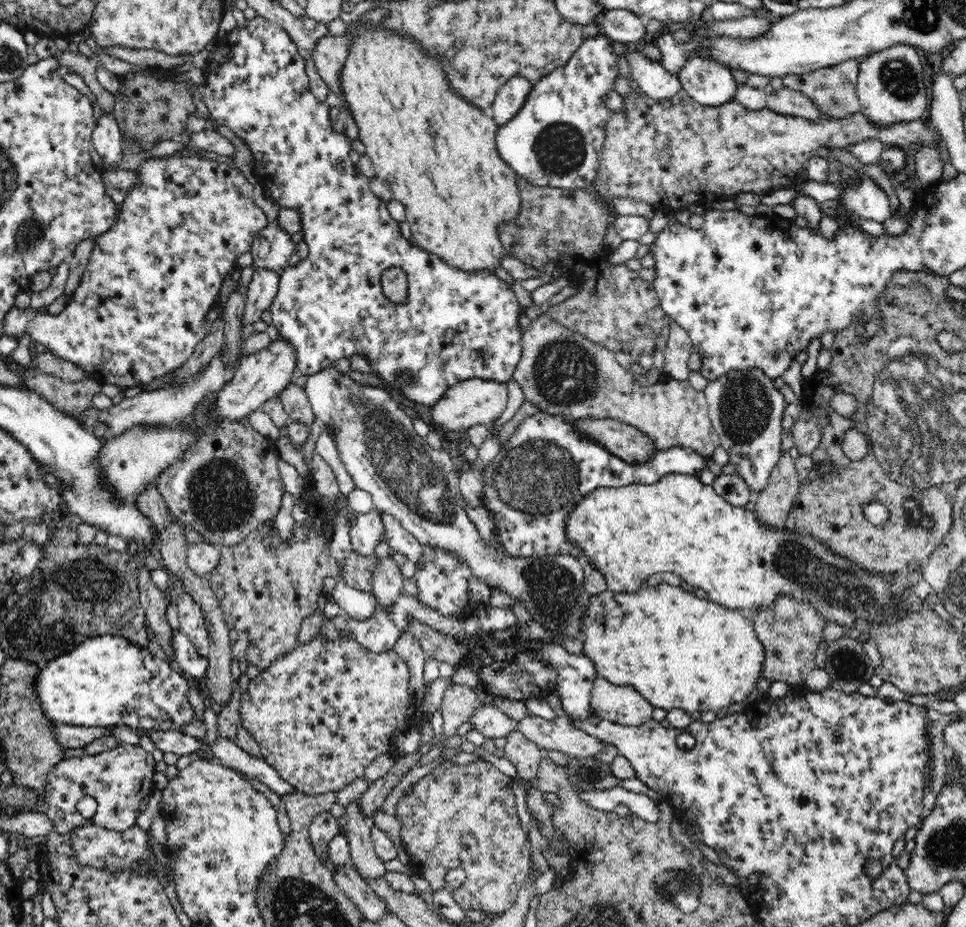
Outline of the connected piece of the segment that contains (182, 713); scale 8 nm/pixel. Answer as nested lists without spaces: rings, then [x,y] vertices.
[[[104,634],[100,638],[90,638],[86,644],[64,656],[48,660],[38,672],[34,687],[40,699],[40,707],[54,724],[88,728],[126,724],[132,729],[146,731],[180,731],[184,724],[190,724],[195,720],[196,714],[186,697],[190,690],[188,680],[178,671],[174,671],[170,663],[166,655],[164,658],[156,656],[148,647],[136,645],[120,636]]]

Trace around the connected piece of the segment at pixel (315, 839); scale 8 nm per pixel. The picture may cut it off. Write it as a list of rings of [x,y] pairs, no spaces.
[[[329,811],[320,812],[312,818],[309,826],[309,839],[319,861],[328,864],[330,840],[341,832],[334,816]]]

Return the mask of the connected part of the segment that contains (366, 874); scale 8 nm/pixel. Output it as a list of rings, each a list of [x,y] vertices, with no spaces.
[[[358,800],[347,806],[347,821],[342,830],[350,845],[350,865],[365,881],[380,878],[387,871],[385,862],[374,850],[372,827],[372,819],[361,813]]]

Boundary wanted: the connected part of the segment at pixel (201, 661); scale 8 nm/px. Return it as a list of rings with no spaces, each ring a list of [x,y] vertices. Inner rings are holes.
[[[174,630],[171,643],[173,644],[175,661],[178,662],[183,672],[195,678],[205,675],[208,659],[198,654],[196,647],[184,632]]]

